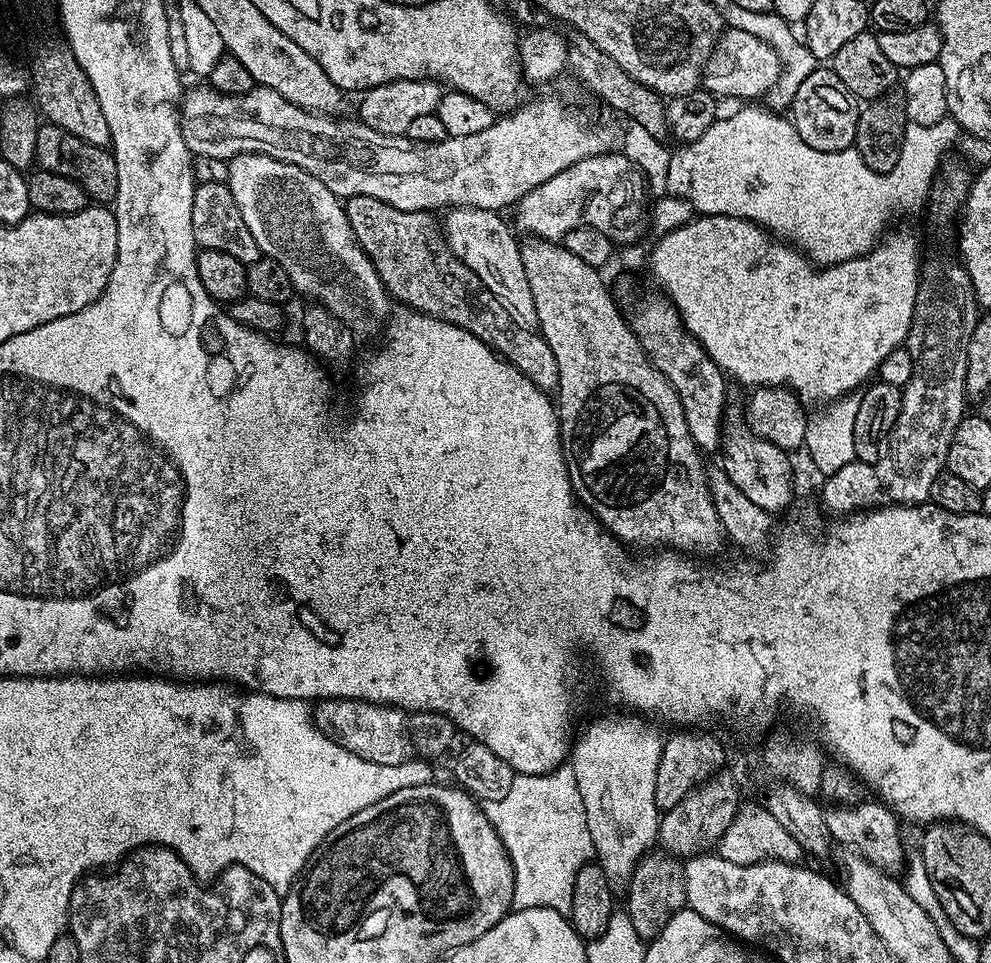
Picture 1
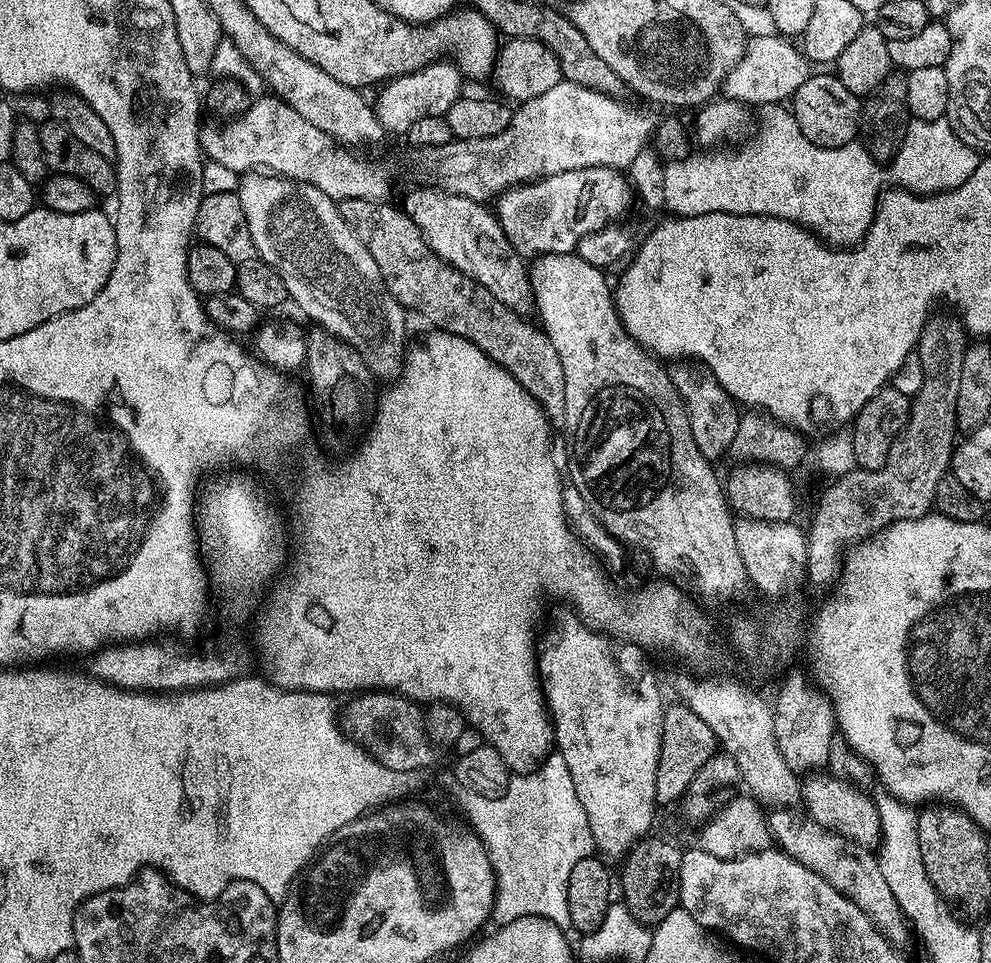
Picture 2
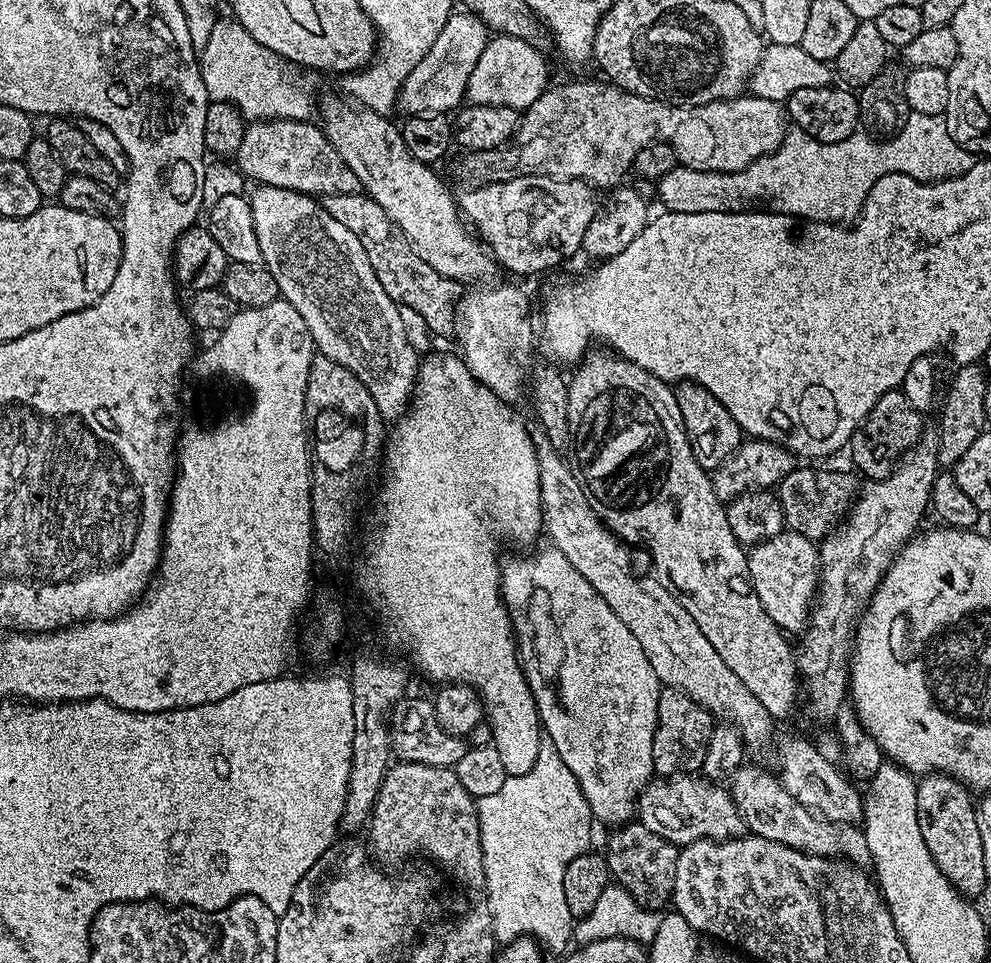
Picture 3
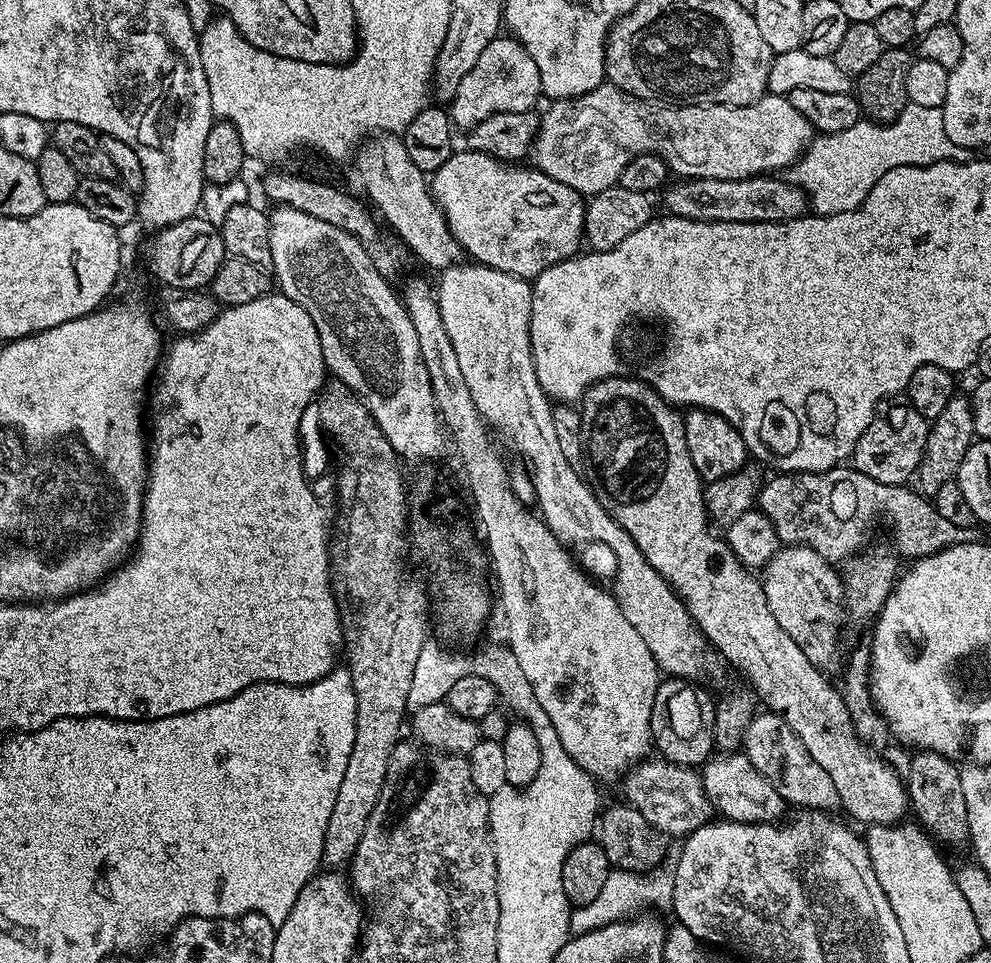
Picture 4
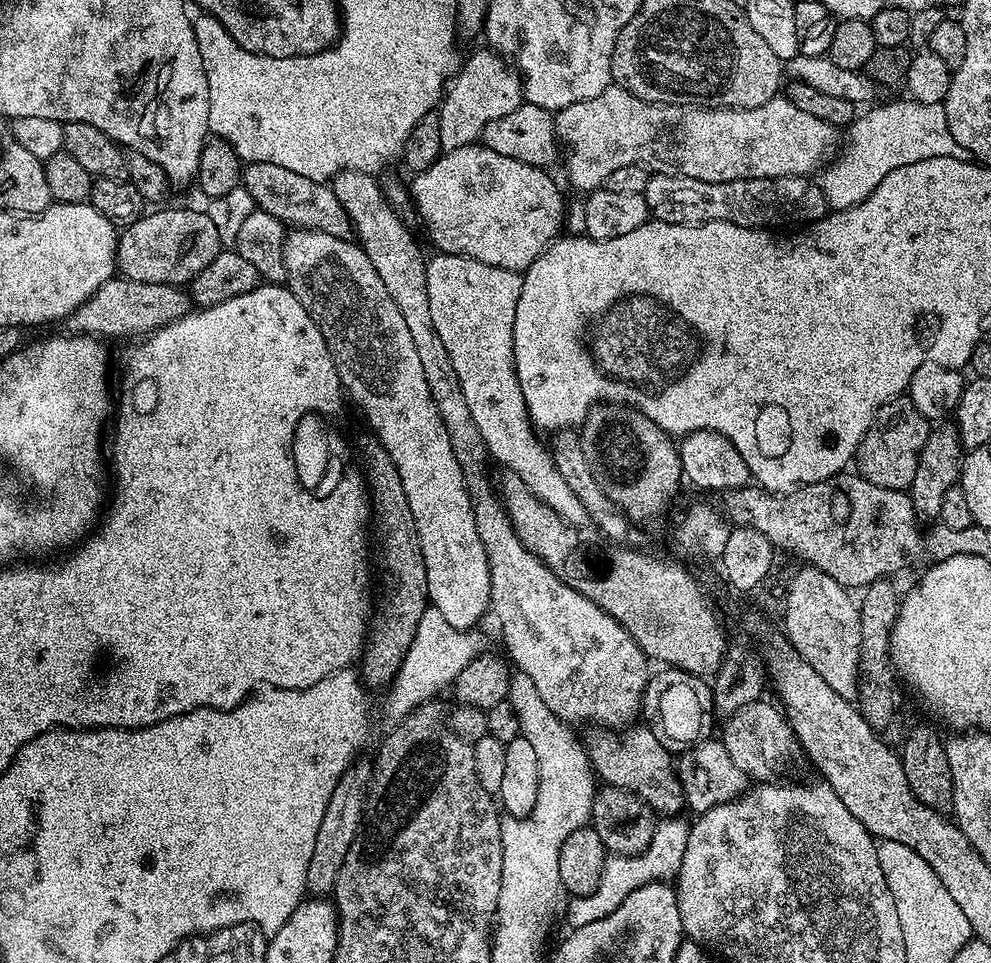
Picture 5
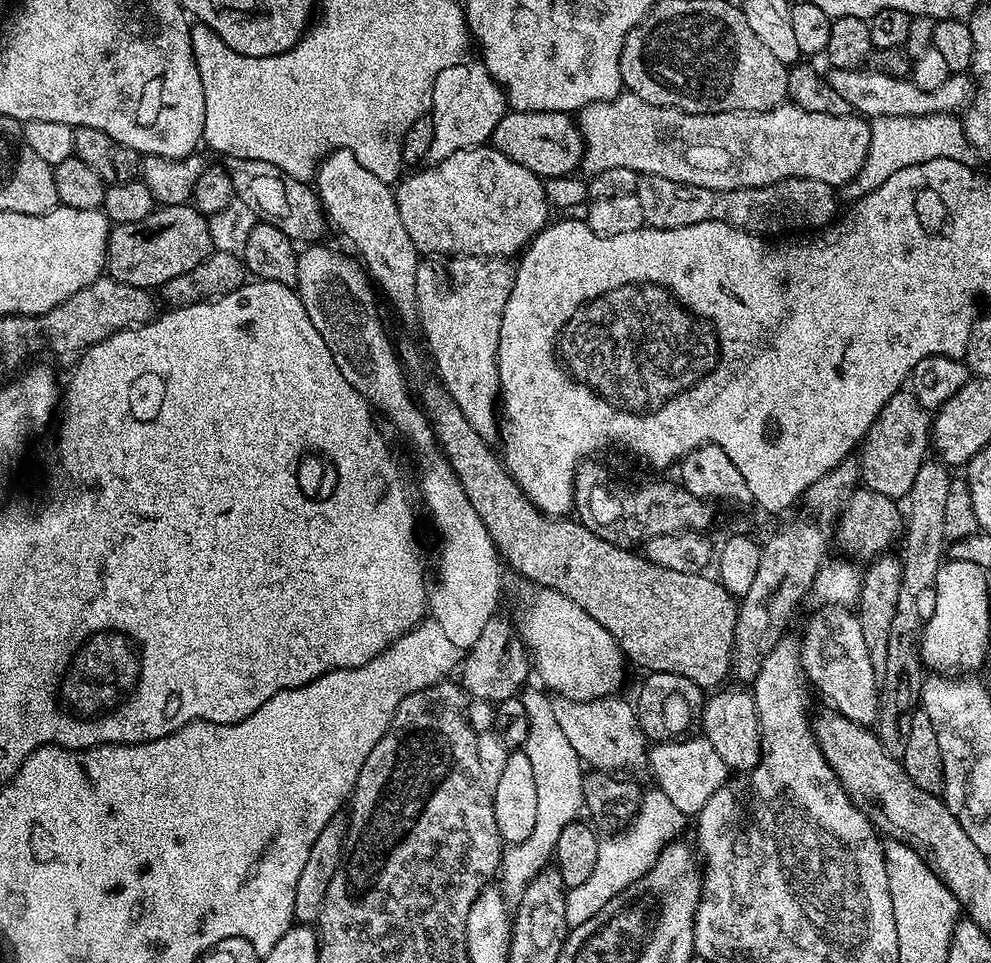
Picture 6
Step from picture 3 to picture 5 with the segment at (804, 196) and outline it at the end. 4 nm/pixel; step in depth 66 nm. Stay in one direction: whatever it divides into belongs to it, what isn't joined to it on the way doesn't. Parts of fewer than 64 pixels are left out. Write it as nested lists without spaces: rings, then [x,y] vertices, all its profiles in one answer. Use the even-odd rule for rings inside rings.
[[[911,98],[903,99],[892,100],[889,104],[877,103],[861,111],[848,125],[848,141],[844,149],[843,144],[839,149],[840,157],[836,161],[833,159],[818,176],[829,209],[849,208],[862,202],[875,190],[878,182],[882,182],[890,170],[898,170],[898,166],[910,166],[910,162],[922,162],[926,158],[949,156],[965,159],[964,149],[954,142],[948,129],[943,104],[923,104]]]

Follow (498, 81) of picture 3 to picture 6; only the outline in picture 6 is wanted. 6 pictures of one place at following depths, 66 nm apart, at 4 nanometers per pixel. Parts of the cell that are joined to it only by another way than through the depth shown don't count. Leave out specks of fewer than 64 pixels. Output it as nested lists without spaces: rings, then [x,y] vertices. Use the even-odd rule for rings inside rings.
[[[466,60],[447,67],[435,78],[430,115],[434,122],[434,139],[427,159],[431,163],[450,158],[458,150],[485,145],[492,137],[498,122],[508,111],[503,88],[486,70],[481,61]]]

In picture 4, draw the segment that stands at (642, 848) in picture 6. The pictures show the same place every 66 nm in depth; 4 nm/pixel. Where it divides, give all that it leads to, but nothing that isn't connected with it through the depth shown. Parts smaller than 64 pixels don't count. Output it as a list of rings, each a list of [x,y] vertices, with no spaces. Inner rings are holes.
[[[661,863],[659,868],[653,868],[650,872],[626,872],[613,870],[609,872],[606,882],[602,885],[602,891],[594,898],[594,902],[586,902],[581,908],[573,907],[570,914],[569,933],[572,936],[590,934],[590,930],[598,930],[602,926],[610,926],[619,920],[629,919],[633,914],[639,913],[650,904],[665,910],[672,907],[672,895],[674,894],[674,878],[676,869],[671,863]]]

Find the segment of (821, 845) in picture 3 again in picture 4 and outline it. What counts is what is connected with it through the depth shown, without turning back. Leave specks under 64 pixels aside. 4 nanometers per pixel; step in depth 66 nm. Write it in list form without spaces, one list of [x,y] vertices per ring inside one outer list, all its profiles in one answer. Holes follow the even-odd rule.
[[[716,754],[703,765],[704,794],[721,817],[743,824],[770,824],[781,819],[786,801],[743,754]]]

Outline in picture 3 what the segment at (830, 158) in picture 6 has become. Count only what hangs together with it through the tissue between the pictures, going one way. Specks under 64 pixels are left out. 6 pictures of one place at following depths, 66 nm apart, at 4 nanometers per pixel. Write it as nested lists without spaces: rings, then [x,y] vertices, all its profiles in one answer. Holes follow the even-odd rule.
[[[580,80],[577,84],[560,84],[557,88],[549,87],[547,91],[541,94],[533,104],[523,110],[520,117],[520,124],[516,127],[516,132],[512,135],[511,141],[502,148],[494,150],[478,150],[477,152],[464,152],[462,158],[464,161],[460,164],[460,172],[464,176],[472,179],[473,185],[493,184],[494,182],[502,182],[510,178],[522,178],[523,176],[545,176],[546,178],[554,178],[555,180],[584,180],[587,184],[595,186],[597,189],[603,190],[611,184],[616,184],[632,167],[634,158],[638,154],[638,150],[642,150],[646,146],[654,143],[670,144],[674,150],[677,161],[683,167],[693,168],[694,170],[702,170],[703,172],[740,172],[746,166],[750,166],[758,158],[762,158],[766,154],[770,154],[775,148],[784,141],[784,133],[786,131],[786,112],[777,101],[767,100],[766,98],[758,98],[751,94],[741,94],[734,100],[715,100],[709,104],[702,106],[694,106],[693,108],[683,108],[677,104],[663,104],[660,100],[651,100],[645,96],[639,96],[633,92],[624,92],[621,88],[617,88],[611,82],[603,82],[604,84],[587,84],[586,81]]]

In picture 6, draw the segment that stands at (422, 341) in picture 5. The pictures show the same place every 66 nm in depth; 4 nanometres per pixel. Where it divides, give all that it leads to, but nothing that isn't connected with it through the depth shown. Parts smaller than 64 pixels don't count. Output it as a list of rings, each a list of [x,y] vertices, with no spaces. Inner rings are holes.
[[[345,148],[335,149],[321,160],[319,168],[316,169],[314,187],[329,221],[335,227],[337,224],[341,234],[360,251],[359,259],[374,281],[375,287],[383,295],[384,292],[388,295],[389,302],[406,323],[415,325],[420,314],[422,299],[422,284],[420,288],[422,254],[414,246],[414,242],[410,242],[406,226],[402,226],[402,214],[398,214],[395,191],[386,182],[382,182],[382,178],[374,178],[374,174],[370,174],[370,170],[366,170],[366,166],[362,166],[362,162],[358,162],[354,154],[350,154],[350,150]],[[541,586],[533,587],[532,590],[520,608],[520,620],[517,619],[515,625],[530,653],[535,675],[536,672],[540,675],[539,683],[549,693],[565,696],[568,700],[597,700],[603,696],[617,695],[621,691],[619,688],[624,684],[626,657],[610,630],[594,622],[594,618],[586,614],[586,610],[578,606],[578,602],[566,598],[566,594]]]

